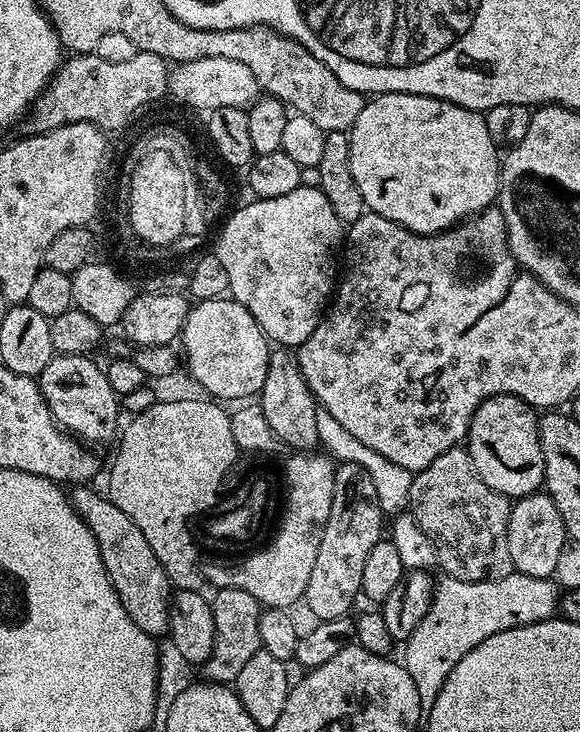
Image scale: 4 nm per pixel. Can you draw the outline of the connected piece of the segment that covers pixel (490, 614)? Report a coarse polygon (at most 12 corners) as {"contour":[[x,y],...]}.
{"contour":[[506,578],[435,581],[403,645],[421,713],[450,670],[502,630],[557,615],[562,588]]}

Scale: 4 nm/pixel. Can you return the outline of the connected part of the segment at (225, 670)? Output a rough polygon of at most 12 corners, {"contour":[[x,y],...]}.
{"contour":[[246,590],[210,600],[214,650],[205,681],[232,686],[261,651],[262,606]]}

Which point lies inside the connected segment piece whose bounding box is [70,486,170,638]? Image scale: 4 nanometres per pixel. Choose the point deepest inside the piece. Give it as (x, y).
(142, 586)

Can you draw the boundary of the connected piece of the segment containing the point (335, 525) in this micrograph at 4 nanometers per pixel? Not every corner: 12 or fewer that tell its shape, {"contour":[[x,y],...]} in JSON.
{"contour":[[336,470],[304,600],[351,613],[384,521],[370,474]]}

